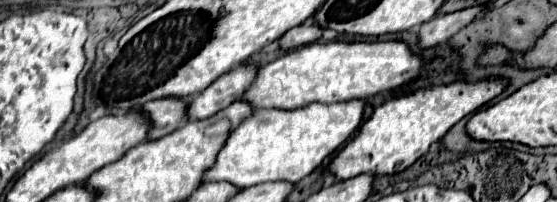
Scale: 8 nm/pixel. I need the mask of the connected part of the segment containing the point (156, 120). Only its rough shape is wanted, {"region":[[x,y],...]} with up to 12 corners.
{"region":[[163,98],[143,104],[147,140],[157,140],[185,122],[187,100]]}

